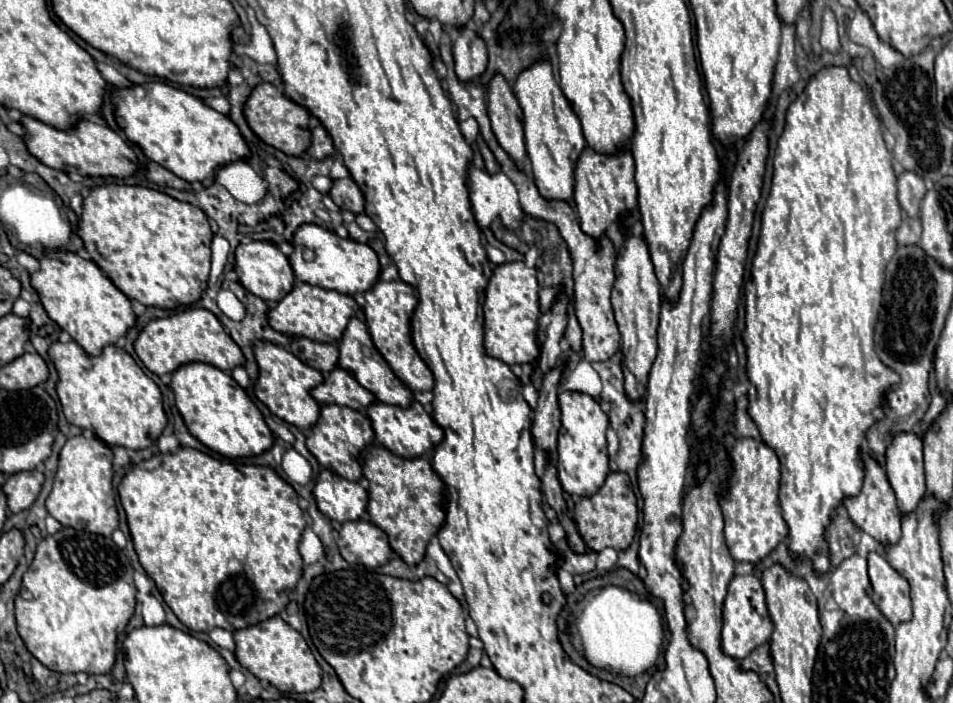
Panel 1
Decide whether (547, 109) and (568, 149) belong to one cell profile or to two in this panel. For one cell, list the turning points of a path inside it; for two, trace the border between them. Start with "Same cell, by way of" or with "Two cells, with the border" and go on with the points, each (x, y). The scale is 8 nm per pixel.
Same cell, by way of (555, 147)

